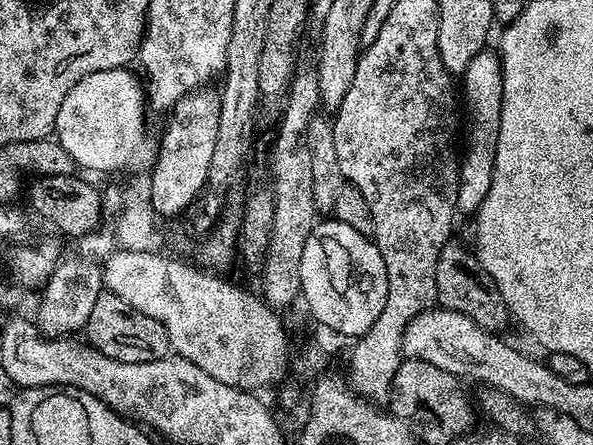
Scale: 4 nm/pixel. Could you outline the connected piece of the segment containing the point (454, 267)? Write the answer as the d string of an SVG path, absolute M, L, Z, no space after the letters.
M455 242L445 244L443 250L438 254L436 304L442 308L458 310L458 314L466 314L466 318L478 322L478 326L482 326L487 332L499 333L501 331L500 327L507 320L510 320L510 313L506 302L502 299L502 293L497 290L496 283L490 278L490 274L486 274L486 270L480 265L480 260L475 251L471 247L463 248L462 245L455 244Z

